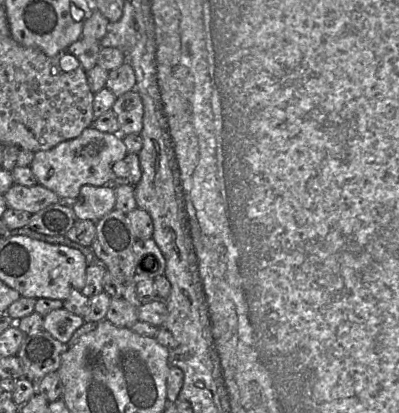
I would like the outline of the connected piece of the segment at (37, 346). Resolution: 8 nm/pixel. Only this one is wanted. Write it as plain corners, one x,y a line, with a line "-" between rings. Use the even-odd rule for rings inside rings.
41,329
24,337
16,356
21,362
25,377
37,383
47,374
58,371
62,355
67,350
67,343
58,341

